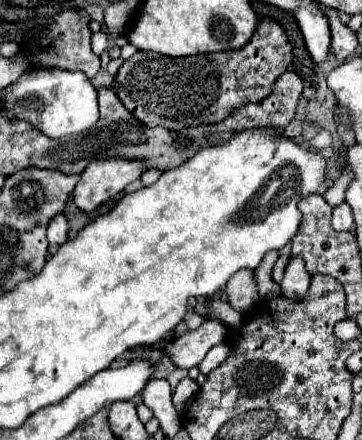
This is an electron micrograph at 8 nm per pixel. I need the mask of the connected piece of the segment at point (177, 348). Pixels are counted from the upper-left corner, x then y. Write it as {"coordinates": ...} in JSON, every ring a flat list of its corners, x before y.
{"coordinates":[[206,319,198,329,186,331,178,339,166,343,164,353,170,357,170,361,180,369,190,369,200,365,200,361,206,357,206,353,226,341,226,327,220,325,220,321]]}

